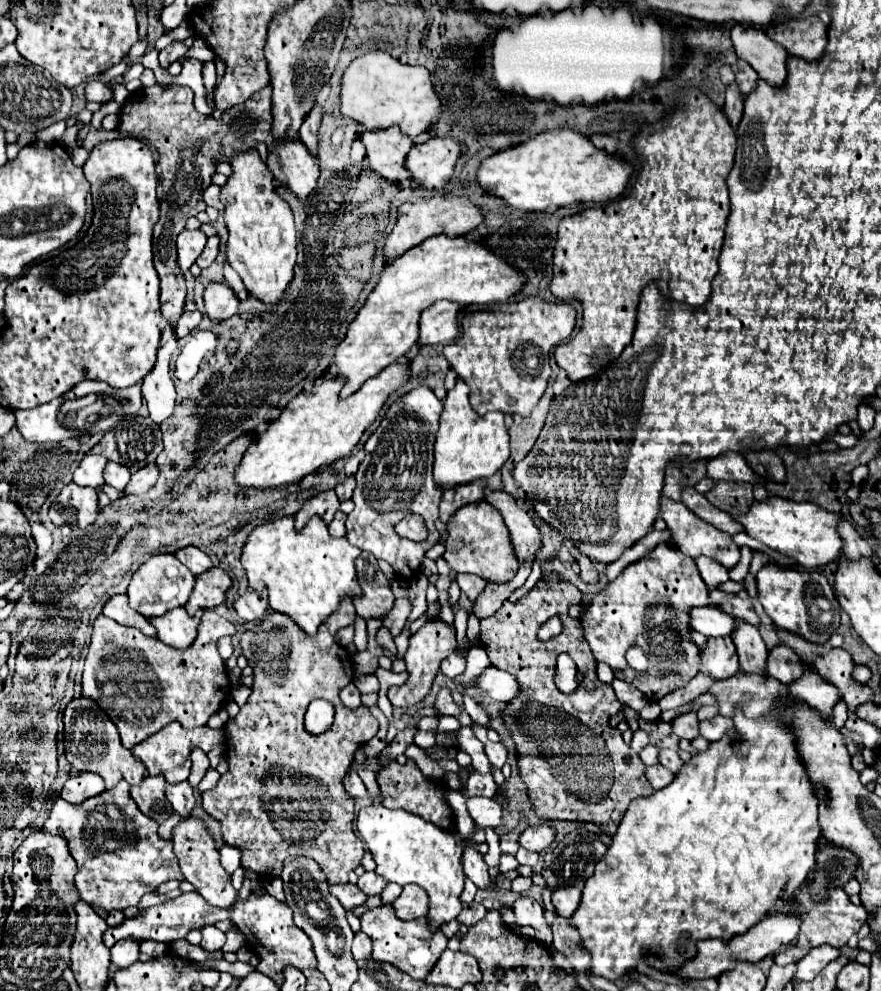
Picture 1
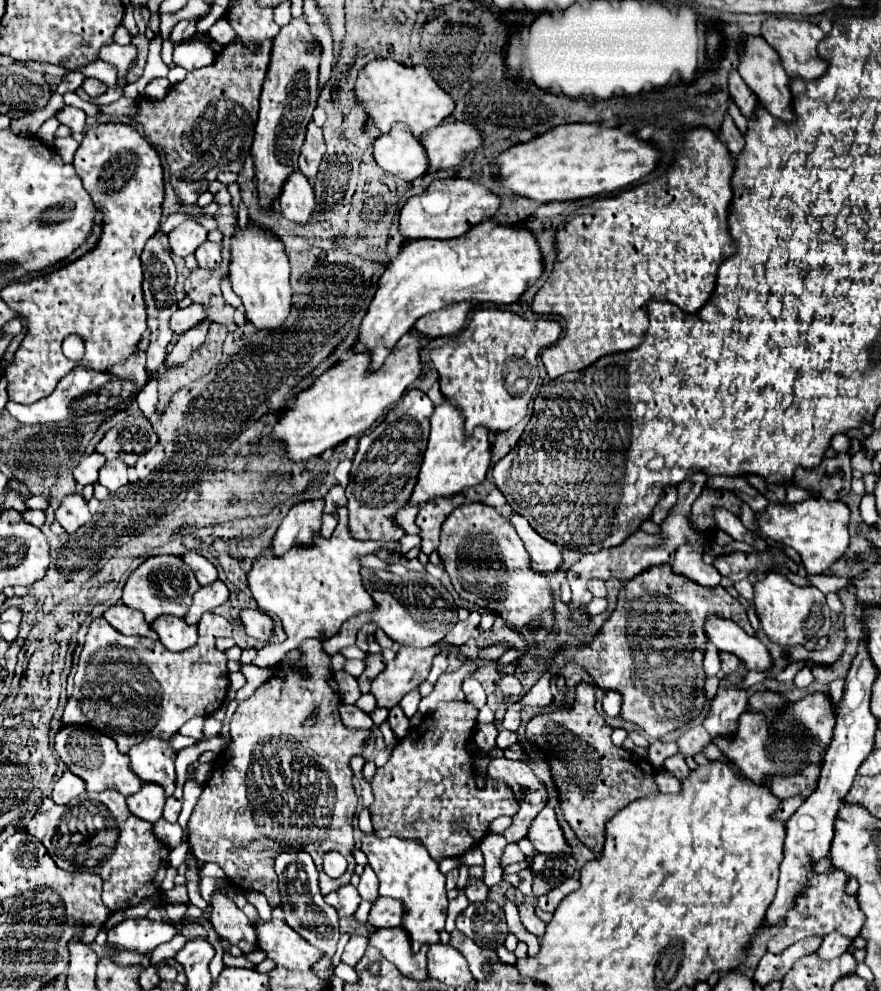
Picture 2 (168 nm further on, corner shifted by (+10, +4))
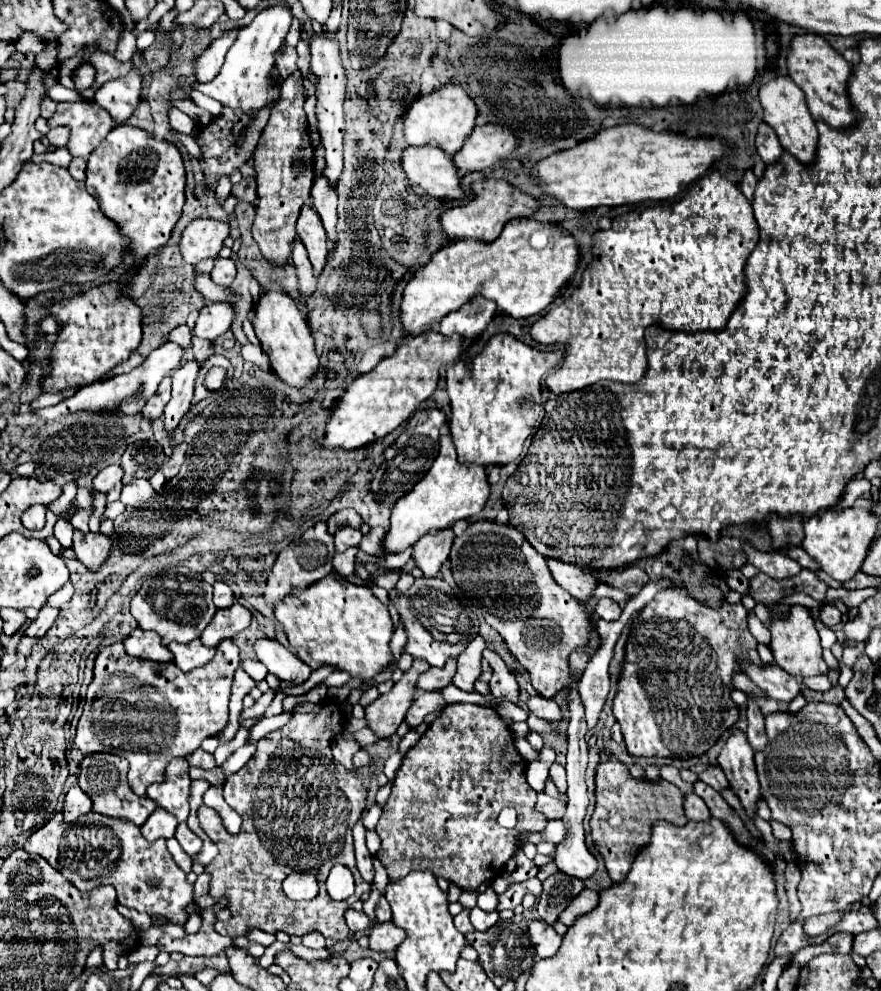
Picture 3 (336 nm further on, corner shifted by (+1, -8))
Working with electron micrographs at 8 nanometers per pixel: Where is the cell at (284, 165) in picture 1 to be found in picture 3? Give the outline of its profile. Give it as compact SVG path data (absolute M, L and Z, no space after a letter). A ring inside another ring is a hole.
M303 207L299 221L297 221L297 235L301 237L303 245L307 247L309 261L313 265L313 275L319 277L327 263L327 235L323 229L323 223L319 221L319 215L311 207Z

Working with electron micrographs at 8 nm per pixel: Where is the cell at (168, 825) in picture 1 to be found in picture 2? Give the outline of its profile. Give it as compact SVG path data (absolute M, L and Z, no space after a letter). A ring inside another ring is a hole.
M160 819L158 823L154 823L154 835L168 847L168 849L174 849L182 843L182 837L184 837L184 831L178 823L168 823L166 819Z

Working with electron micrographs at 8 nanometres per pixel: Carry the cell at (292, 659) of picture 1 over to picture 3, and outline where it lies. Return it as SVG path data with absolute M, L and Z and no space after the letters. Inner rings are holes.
M301 703L295 707L291 721L281 727L275 733L269 733L257 743L257 753L251 757L251 761L239 769L237 773L229 775L225 779L223 791L239 791L239 795L229 793L225 795L225 801L229 807L233 807L241 817L241 833L231 835L225 831L221 825L221 817L209 809L201 807L197 817L205 833L213 839L213 843L219 847L219 855L205 867L205 871L211 875L211 889L209 895L219 903L223 897L227 899L227 909L231 911L229 921L217 921L215 931L219 935L229 935L229 937L245 937L251 929L261 929L267 933L279 933L285 931L287 935L305 935L319 931L325 939L335 939L343 941L349 937L349 929L345 923L345 911L349 909L351 903L359 901L363 891L369 891L369 883L365 883L355 867L355 857L353 857L353 835L351 829L355 821L361 817L365 811L365 787L373 779L373 767L367 765L359 769L357 773L349 773L343 765L339 765L331 757L331 739L339 735L345 727L345 715L341 713L337 703ZM335 863L343 863L351 869L355 877L355 893L345 899L345 901L333 901L325 893L325 879ZM295 871L307 871L315 873L319 881L319 893L313 901L291 901L283 889L283 877Z

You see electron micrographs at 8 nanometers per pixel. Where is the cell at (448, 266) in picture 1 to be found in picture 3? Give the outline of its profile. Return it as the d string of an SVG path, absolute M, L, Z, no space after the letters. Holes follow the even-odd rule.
M533 217L509 221L491 243L471 239L447 243L405 287L401 303L405 333L425 333L431 323L457 311L477 293L495 301L505 315L517 319L537 315L559 295L563 285L569 283L577 271L579 259L579 241L573 235L563 233L555 223L539 223Z

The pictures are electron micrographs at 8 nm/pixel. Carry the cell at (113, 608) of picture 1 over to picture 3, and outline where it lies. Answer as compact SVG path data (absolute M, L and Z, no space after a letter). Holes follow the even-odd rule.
M139 627L131 633L131 637L127 637L123 641L123 645L131 657L147 659L153 663L171 663L173 661L171 651L161 645L159 635L151 633L151 631L143 631Z

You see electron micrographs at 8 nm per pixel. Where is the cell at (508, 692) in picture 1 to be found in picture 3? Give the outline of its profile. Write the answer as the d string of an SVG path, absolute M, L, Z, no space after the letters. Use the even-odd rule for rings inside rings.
M541 695L529 697L527 711L535 713L539 719L545 719L545 721L563 721L563 717L565 717L561 707L553 699L545 699Z

